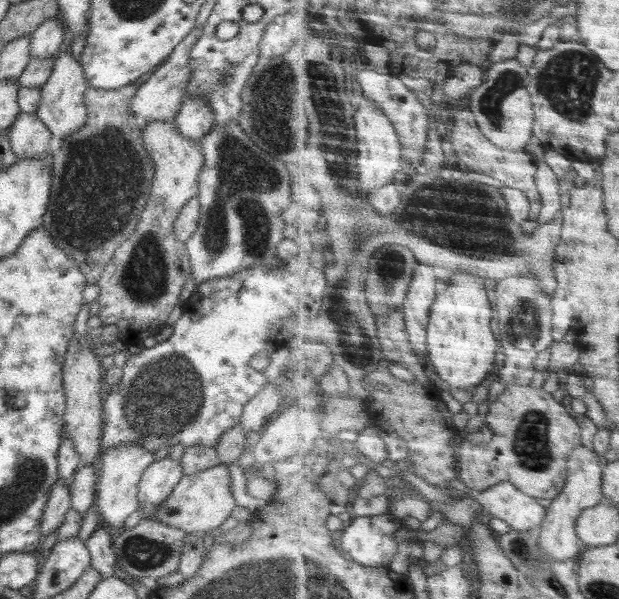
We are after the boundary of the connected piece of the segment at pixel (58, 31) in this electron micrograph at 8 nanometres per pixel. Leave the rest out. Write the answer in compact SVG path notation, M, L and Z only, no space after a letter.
M56 18L43 20L31 34L31 58L45 59L57 54L64 40L64 27Z

